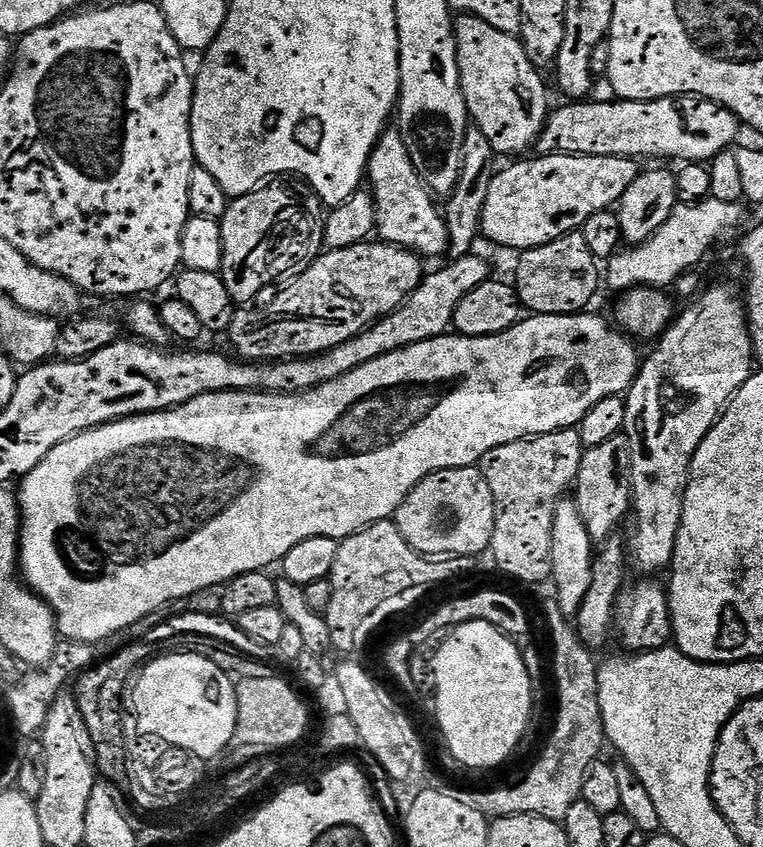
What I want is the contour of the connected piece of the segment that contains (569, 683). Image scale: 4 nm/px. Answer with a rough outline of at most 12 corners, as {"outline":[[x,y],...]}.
{"outline":[[555,598],[556,725],[521,784],[468,792],[497,816],[563,822],[606,748],[598,660]]}

